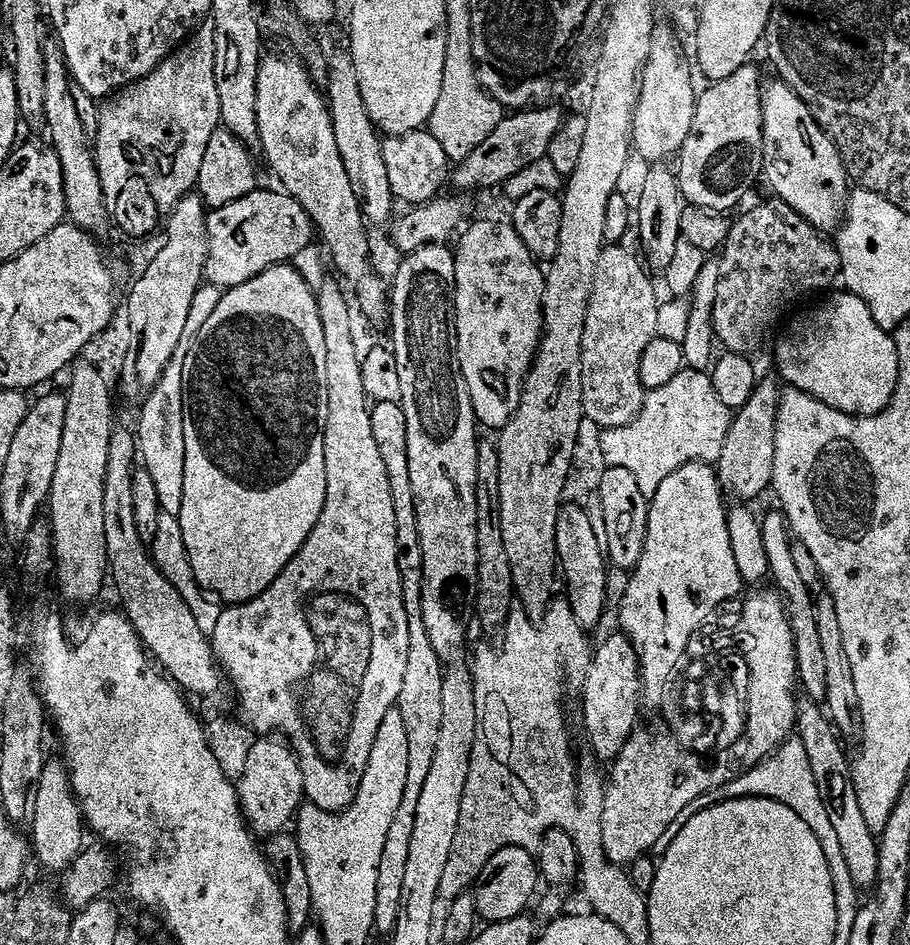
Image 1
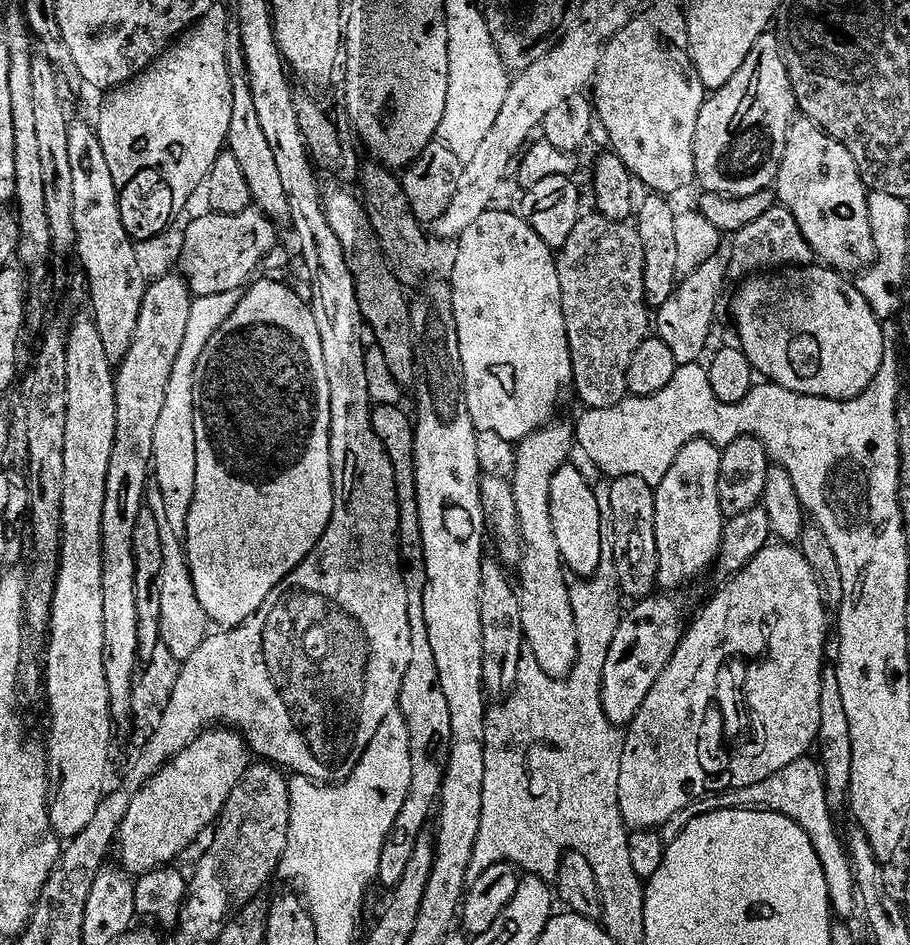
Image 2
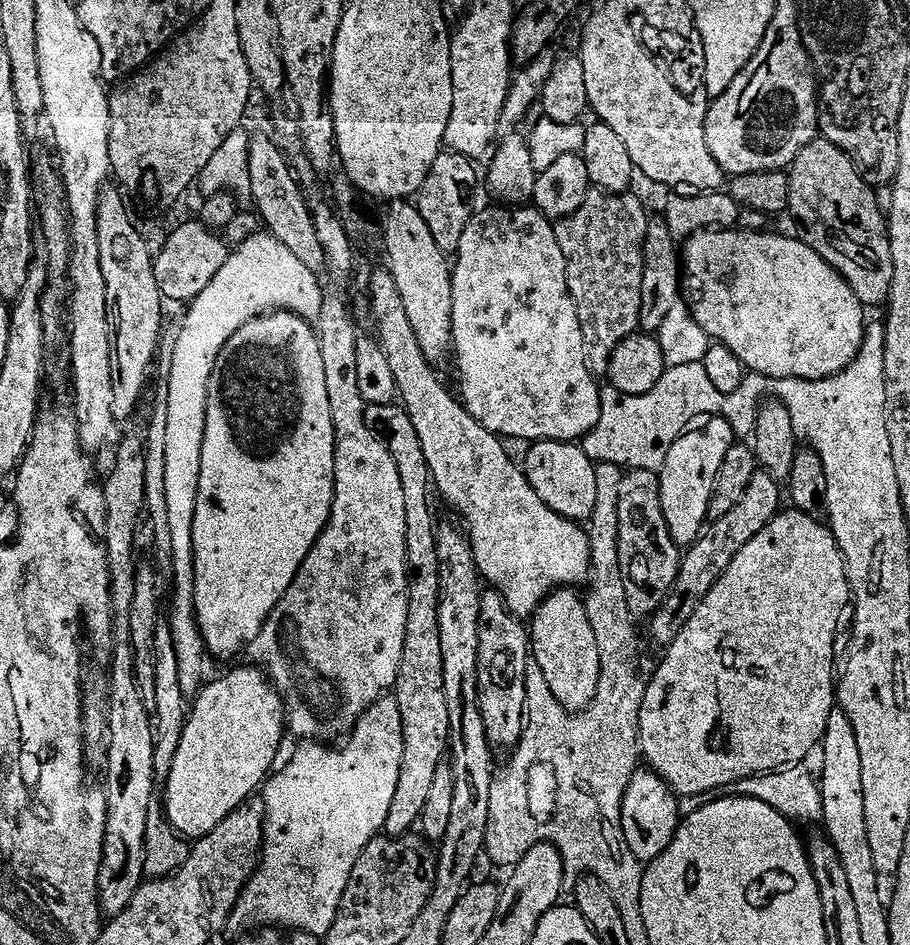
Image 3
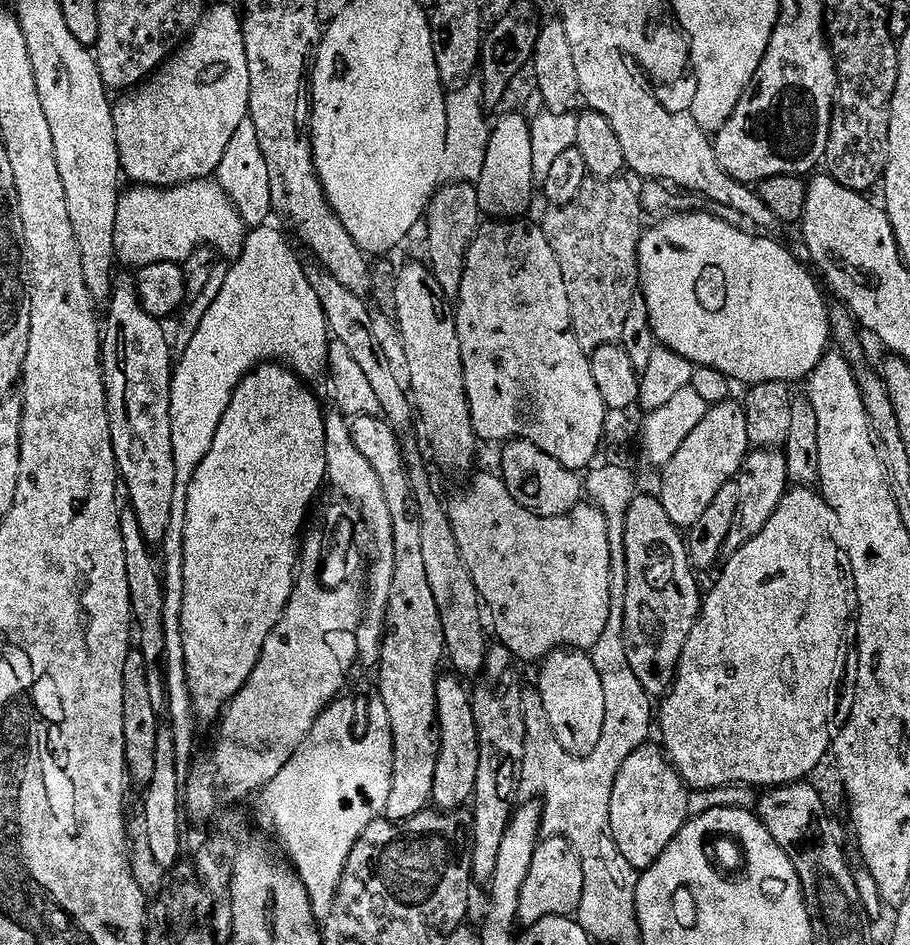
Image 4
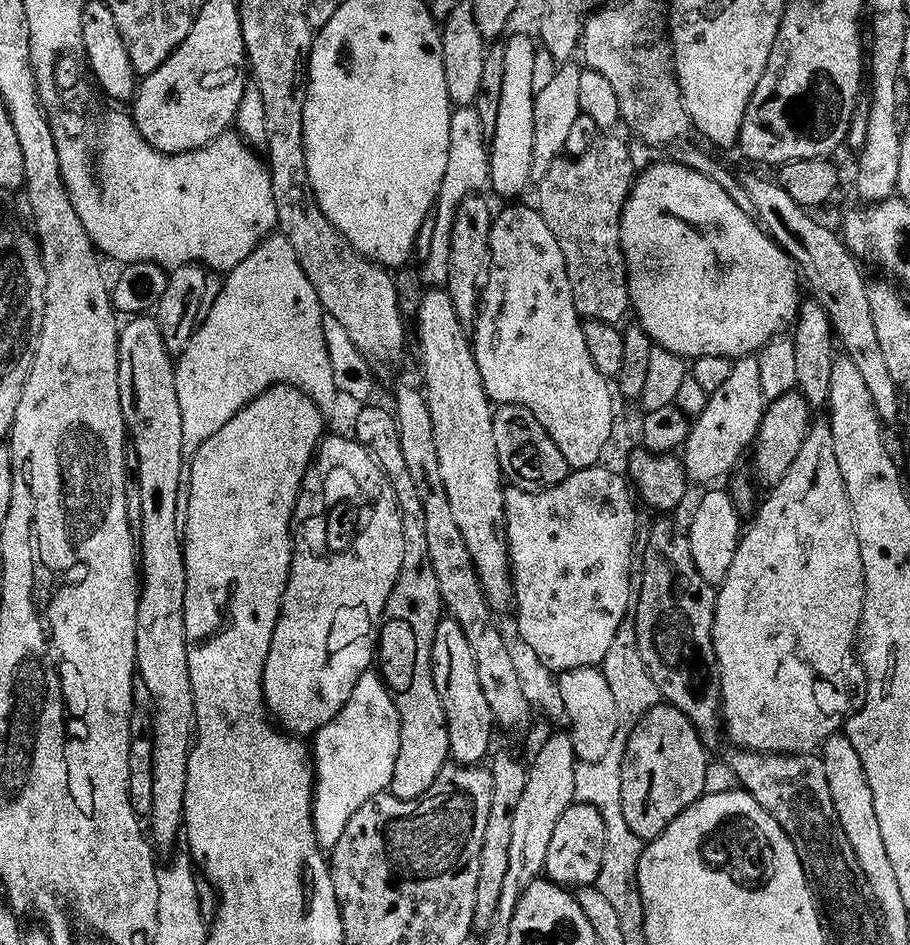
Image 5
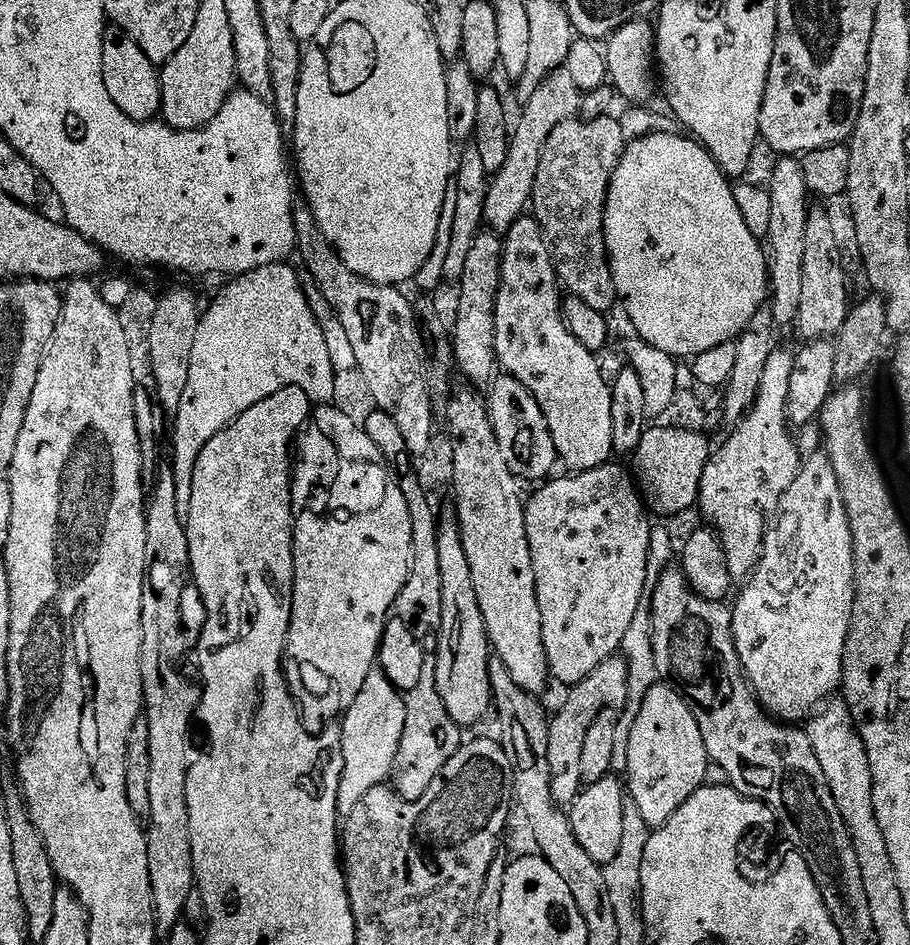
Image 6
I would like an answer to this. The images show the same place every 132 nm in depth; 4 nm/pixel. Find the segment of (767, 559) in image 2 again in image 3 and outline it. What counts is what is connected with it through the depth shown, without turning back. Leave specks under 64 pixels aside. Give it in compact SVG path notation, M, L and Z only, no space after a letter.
M784 510L768 523L766 530L758 534L758 538L750 538L742 550L738 550L738 558L726 566L726 574L718 578L714 590L706 594L702 606L694 610L690 622L682 626L678 638L667 645L664 661L656 668L656 673L647 681L645 700L642 702L640 716L640 754L643 763L665 781L677 797L683 798L702 794L722 786L744 781L748 777L762 776L770 772L778 772L781 768L791 768L805 763L804 759L812 751L821 747L826 734L826 722L830 722L832 709L838 704L838 684L832 680L832 663L836 660L836 631L840 628L840 619L850 604L852 595L848 584L847 566L844 555L838 546L832 529L827 523L815 520L797 510Z

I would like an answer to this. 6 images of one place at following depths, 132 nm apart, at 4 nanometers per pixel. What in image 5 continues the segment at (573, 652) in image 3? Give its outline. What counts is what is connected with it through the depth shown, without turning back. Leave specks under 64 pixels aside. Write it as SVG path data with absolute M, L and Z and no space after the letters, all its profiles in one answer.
M599 667L575 668L559 673L562 699L565 702L565 717L568 722L576 759L581 764L602 762L610 751L610 742L618 730L618 706L610 688L610 682Z

